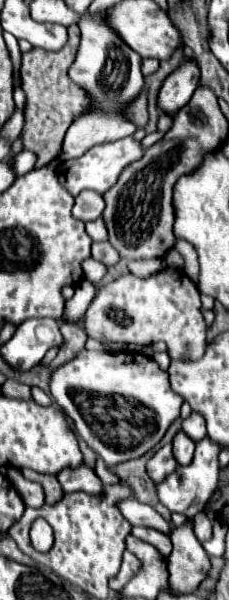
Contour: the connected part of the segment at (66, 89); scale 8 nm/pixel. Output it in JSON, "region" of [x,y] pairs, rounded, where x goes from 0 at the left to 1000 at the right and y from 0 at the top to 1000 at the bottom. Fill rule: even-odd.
{"region":[[[301,42],[293,58],[301,65],[284,78],[258,85],[135,82],[92,95],[92,145],[109,152],[109,205],[92,215],[92,235],[100,235],[100,248],[162,258],[153,282],[197,278],[223,265],[258,258],[293,212],[310,208],[328,192],[354,192],[389,178],[362,148],[328,145],[293,132],[293,115],[310,112],[328,95],[328,78],[345,75],[345,45]]]}

